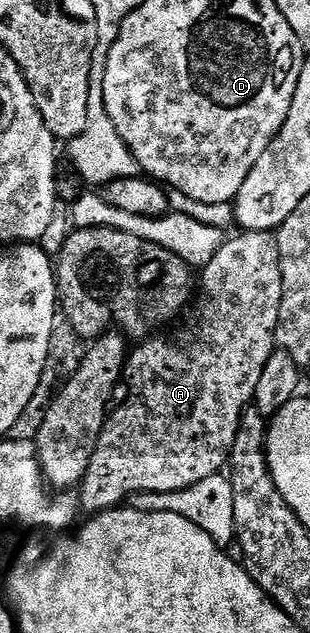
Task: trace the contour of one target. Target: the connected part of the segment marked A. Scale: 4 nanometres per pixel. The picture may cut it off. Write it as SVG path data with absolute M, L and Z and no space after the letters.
M248 230L237 234L236 238L228 237L213 260L202 268L203 295L200 296L199 303L197 298L190 307L183 330L172 329L167 332L172 334L152 336L140 341L136 345L139 347L130 351L125 367L125 386L127 382L131 395L124 406L116 405L110 411L99 443L95 445L95 454L91 457L87 475L81 483L81 506L84 511L88 510L88 515L94 516L101 510L118 507L123 497L124 501L128 496L139 494L143 490L153 489L158 494L184 490L220 473L228 465L239 421L243 411L252 405L255 389L261 381L261 378L253 380L253 374L262 373L261 362L237 360L237 356L223 352L223 346L227 346L227 334L221 334L225 332L223 314L227 314L227 306L231 308L235 304L267 302L273 308L273 304L281 300L278 237L265 231Z

